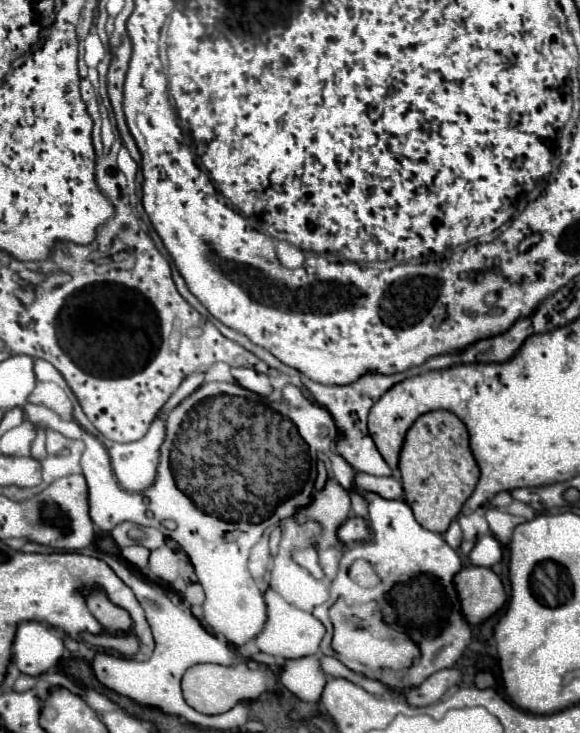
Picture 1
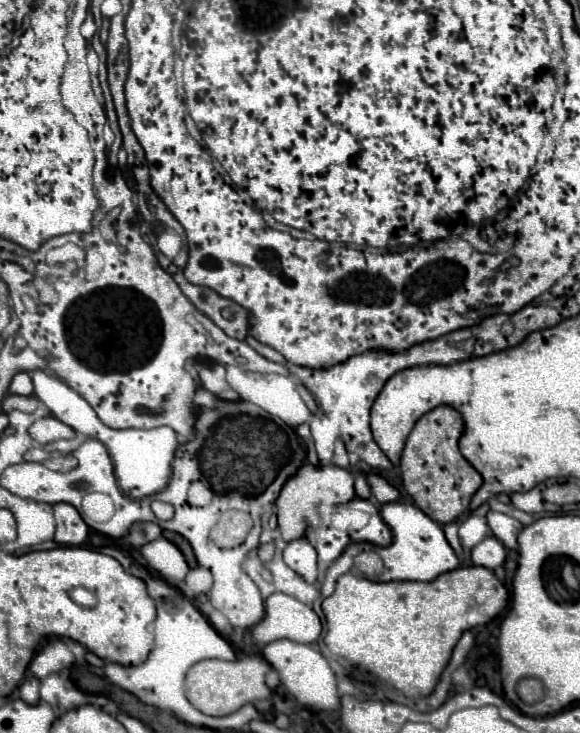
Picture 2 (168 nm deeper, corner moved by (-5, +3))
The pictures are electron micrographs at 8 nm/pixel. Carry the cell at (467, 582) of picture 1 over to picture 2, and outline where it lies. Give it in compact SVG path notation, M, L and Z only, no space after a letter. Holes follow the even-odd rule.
M480 566L456 568L440 574L432 582L372 582L368 578L356 578L346 574L338 578L332 596L322 600L322 612L326 616L328 632L324 636L326 646L334 656L346 658L350 664L370 672L374 678L394 686L404 696L420 698L428 696L440 680L442 670L448 666L452 648L460 636L496 618L508 602L508 592L492 570Z

